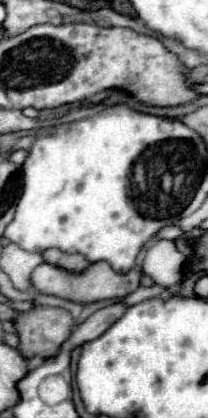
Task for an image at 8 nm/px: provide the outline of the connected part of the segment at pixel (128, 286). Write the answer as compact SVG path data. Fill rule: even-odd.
M97 261L93 263L89 269L85 269L83 273L71 273L65 269L59 269L55 265L49 263L41 263L33 273L31 273L31 285L45 295L55 295L61 299L69 299L75 303L93 303L93 301L103 301L103 299L117 299L117 297L125 297L129 293L133 293L139 287L141 281L141 273L137 271L129 271L129 273L117 273L109 267L109 263L105 261Z

